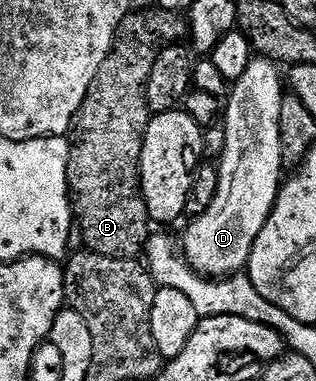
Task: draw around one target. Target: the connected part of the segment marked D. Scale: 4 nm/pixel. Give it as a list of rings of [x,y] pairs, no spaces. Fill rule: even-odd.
[[[253,58],[243,76],[232,85],[229,105],[224,105],[226,148],[217,169],[218,190],[206,212],[189,224],[183,241],[186,262],[202,277],[240,273],[249,263],[259,230],[267,226],[267,218],[273,213],[283,183],[279,134],[283,76],[277,72],[278,65],[272,60]]]

